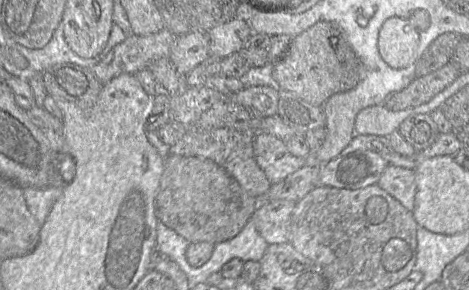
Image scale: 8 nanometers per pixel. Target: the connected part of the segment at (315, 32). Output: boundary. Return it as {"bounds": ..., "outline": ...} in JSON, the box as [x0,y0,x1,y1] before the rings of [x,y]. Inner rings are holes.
{"bounds":[273,21,364,107],"outline":[[[318,21],[293,37],[289,49],[273,68],[273,78],[279,90],[292,92],[318,107],[323,107],[332,95],[353,89],[364,77],[364,63],[345,32],[330,21]]]}

